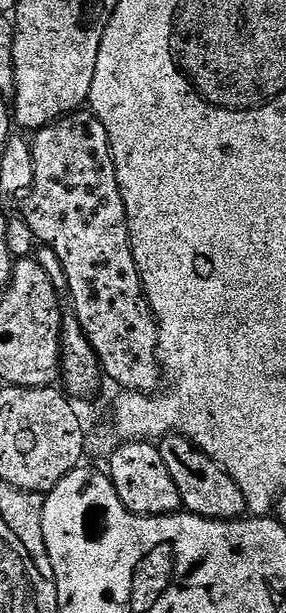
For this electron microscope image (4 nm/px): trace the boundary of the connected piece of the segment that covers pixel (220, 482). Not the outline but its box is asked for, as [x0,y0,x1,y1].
[158,434,248,520]

